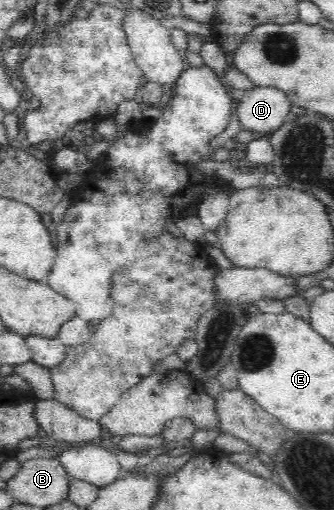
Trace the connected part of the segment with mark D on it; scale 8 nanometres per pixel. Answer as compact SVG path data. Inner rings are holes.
M256 86L237 96L237 115L243 132L272 133L292 117L292 103L280 89Z

